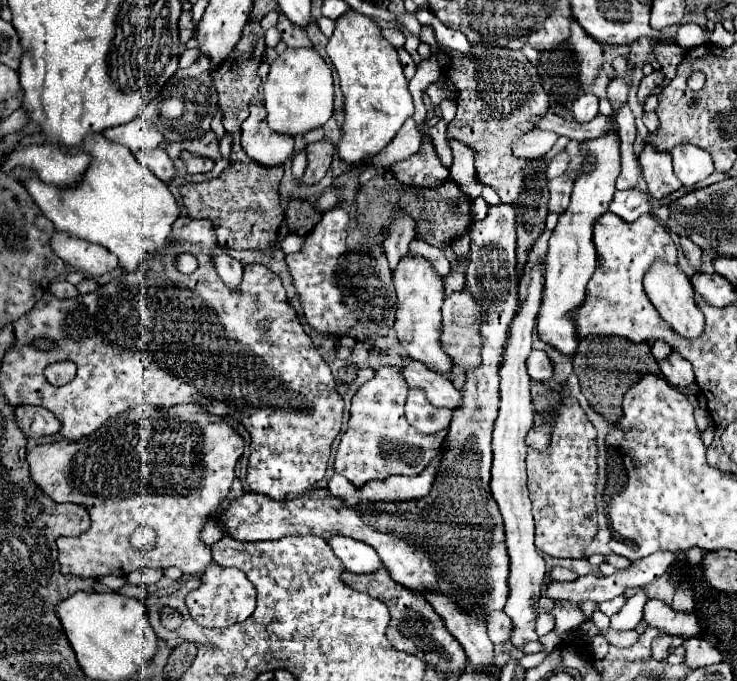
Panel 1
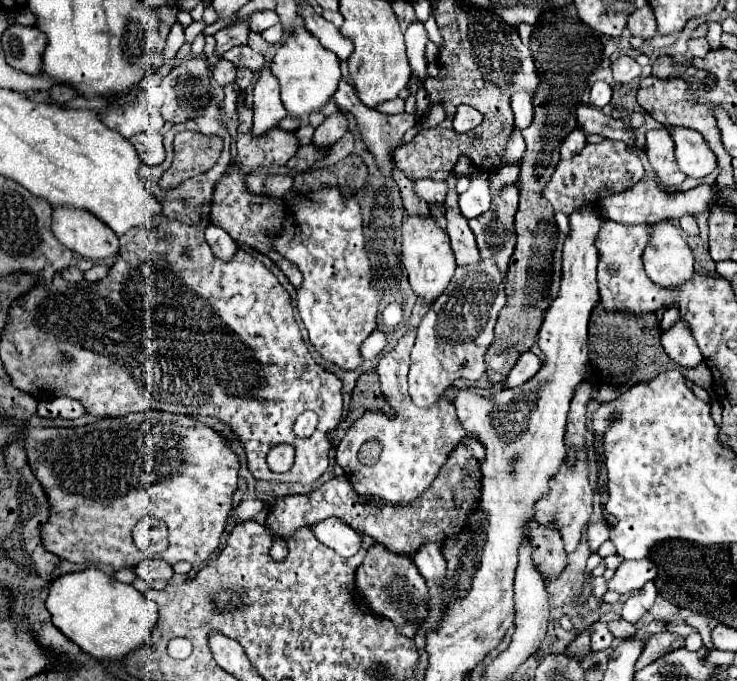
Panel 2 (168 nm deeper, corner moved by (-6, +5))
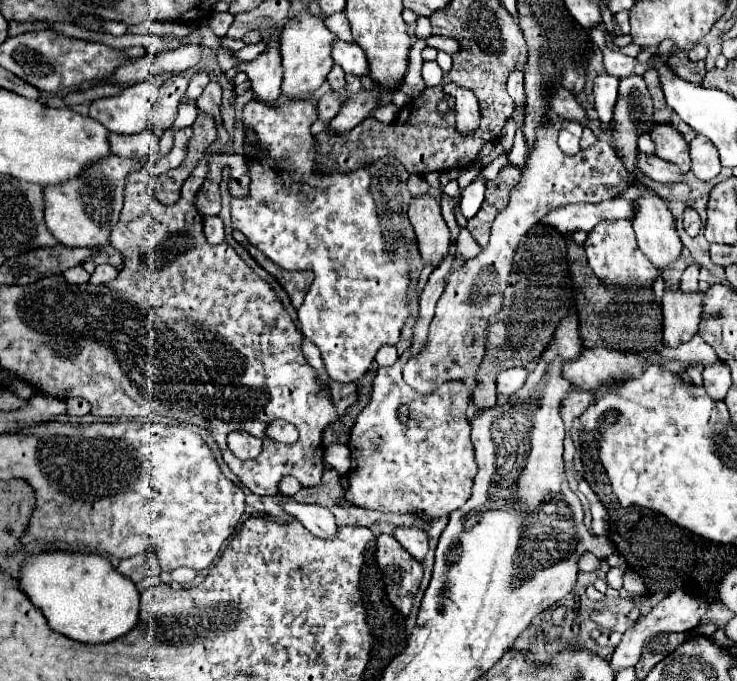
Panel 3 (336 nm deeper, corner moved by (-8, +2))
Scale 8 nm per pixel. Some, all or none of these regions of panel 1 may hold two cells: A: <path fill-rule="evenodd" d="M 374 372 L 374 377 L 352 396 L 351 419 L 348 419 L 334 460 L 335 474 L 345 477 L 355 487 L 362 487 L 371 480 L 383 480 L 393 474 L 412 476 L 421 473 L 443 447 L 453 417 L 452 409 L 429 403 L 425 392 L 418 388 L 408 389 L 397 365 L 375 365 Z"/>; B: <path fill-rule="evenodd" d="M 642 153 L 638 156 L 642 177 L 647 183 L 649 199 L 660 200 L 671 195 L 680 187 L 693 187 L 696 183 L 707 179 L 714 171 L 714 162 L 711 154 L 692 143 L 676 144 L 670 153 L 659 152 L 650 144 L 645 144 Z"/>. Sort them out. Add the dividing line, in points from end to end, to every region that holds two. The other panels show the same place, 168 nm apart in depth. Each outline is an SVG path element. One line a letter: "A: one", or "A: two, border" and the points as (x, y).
A: two, border (408, 389), (404, 404), (406, 420), (417, 431), (425, 434), (447, 430)
B: two, border (670, 153), (674, 175), (682, 185)

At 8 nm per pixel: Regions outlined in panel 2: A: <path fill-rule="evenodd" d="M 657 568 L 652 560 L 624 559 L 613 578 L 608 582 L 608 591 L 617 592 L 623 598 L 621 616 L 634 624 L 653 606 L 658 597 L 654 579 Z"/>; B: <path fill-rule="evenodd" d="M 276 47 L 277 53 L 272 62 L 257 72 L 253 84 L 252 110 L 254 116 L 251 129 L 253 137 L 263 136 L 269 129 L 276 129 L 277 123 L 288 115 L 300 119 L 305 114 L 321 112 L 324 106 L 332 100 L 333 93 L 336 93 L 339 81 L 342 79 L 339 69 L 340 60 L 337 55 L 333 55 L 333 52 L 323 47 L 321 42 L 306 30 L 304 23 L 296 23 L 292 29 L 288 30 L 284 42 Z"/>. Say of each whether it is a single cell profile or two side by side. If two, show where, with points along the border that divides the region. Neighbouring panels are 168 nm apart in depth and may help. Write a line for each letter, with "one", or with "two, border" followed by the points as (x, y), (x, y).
A: two, border (653, 581), (648, 581), (639, 590), (624, 596)
B: two, border (270, 65), (272, 74), (279, 84), (281, 105), (288, 114)

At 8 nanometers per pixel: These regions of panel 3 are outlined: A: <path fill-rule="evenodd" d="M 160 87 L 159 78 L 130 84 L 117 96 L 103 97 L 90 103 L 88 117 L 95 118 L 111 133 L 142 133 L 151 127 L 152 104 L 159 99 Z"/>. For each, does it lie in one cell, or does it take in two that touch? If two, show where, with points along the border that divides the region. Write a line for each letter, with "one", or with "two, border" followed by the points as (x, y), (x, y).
A: one

